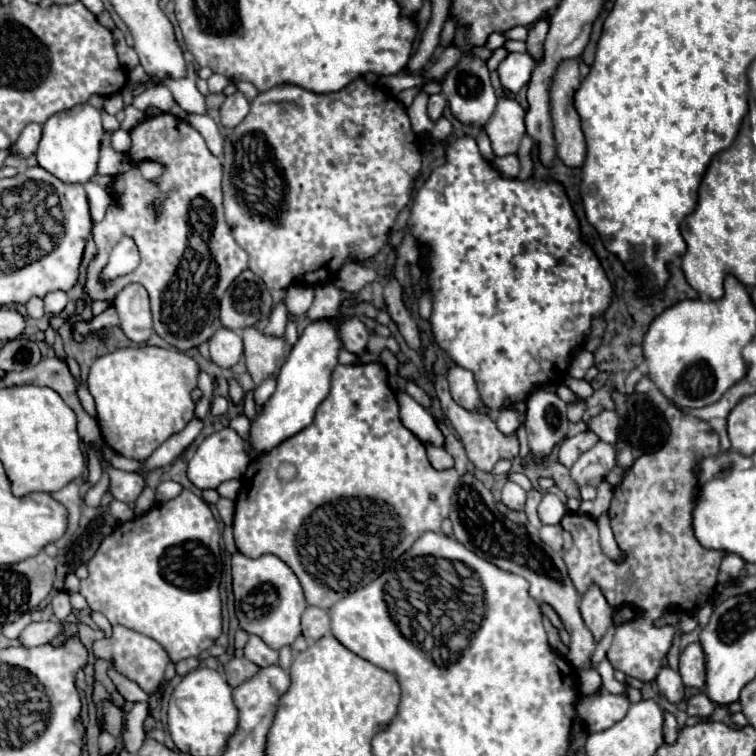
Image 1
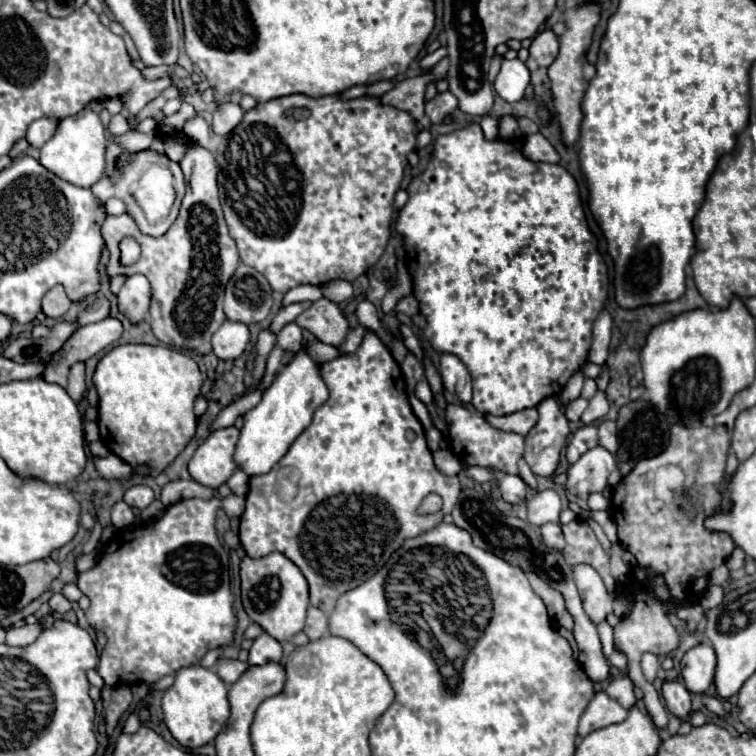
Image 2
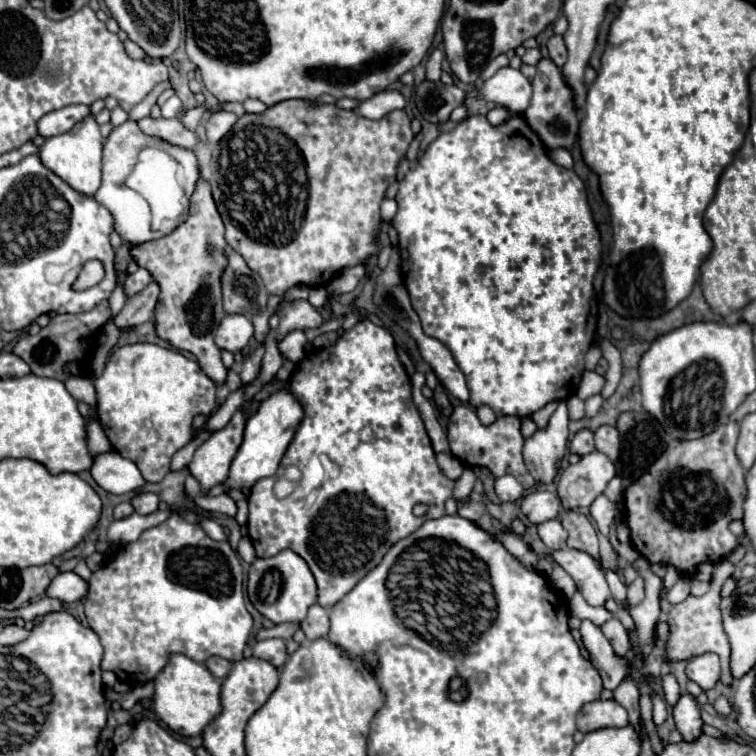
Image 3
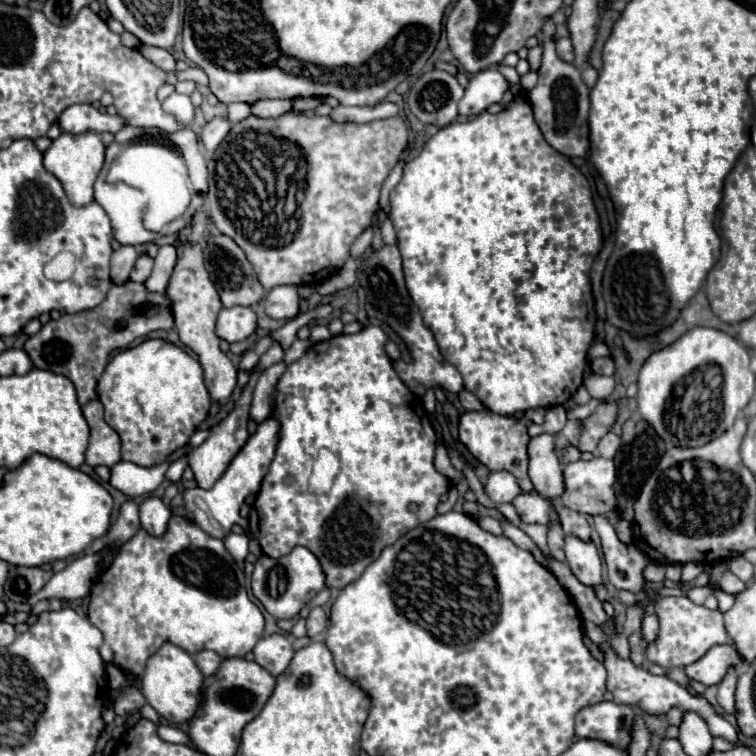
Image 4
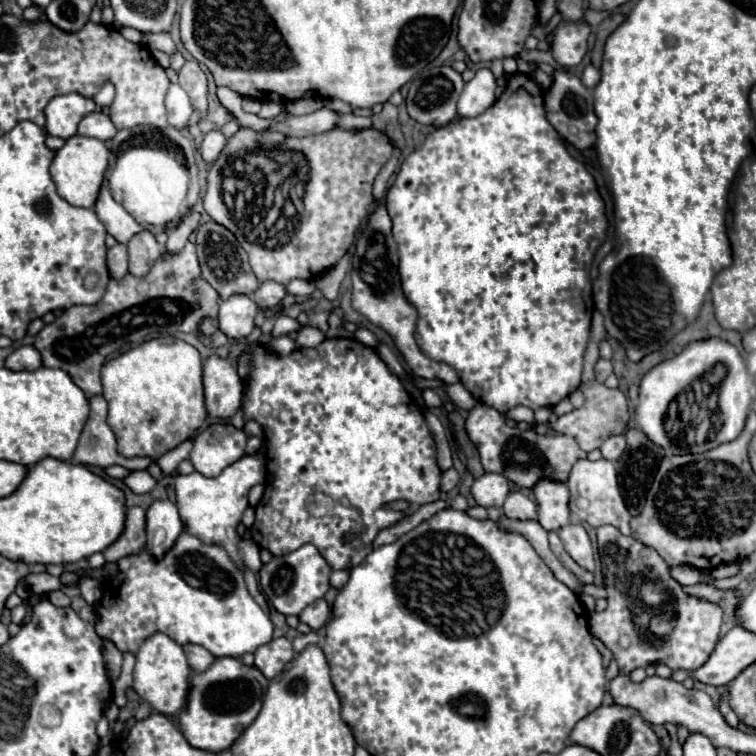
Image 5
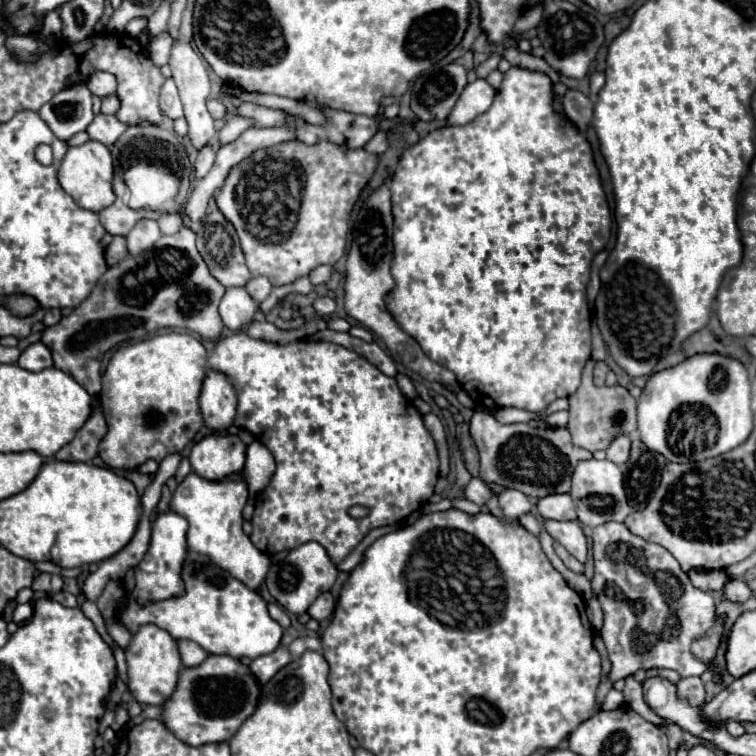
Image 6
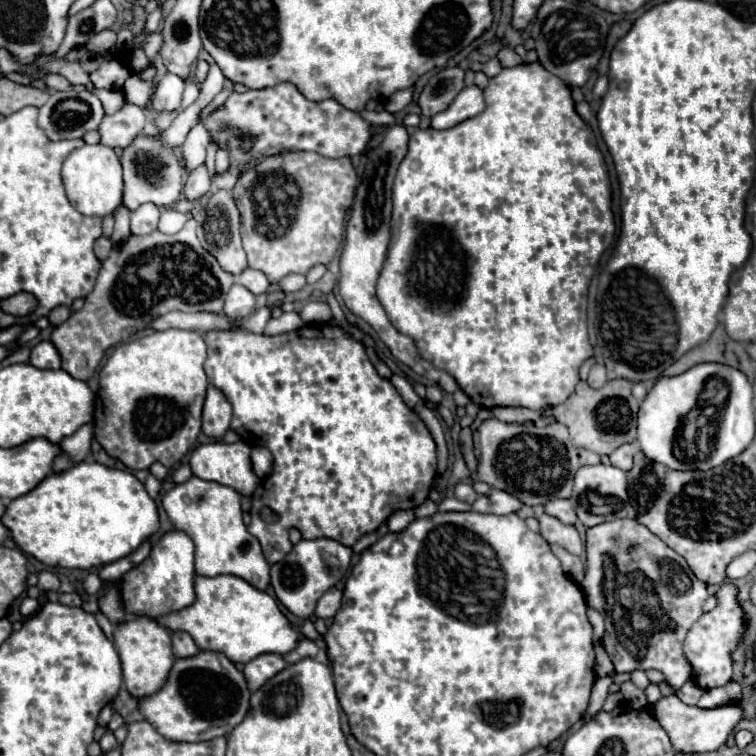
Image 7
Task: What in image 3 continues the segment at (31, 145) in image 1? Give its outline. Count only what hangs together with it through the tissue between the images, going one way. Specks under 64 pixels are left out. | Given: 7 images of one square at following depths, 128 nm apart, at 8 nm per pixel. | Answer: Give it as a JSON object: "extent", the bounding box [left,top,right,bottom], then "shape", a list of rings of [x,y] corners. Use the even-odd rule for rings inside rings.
{"extent":[38,104,90,138],"shape":[[[72,104],[72,106],[64,106],[60,110],[54,110],[50,114],[46,114],[40,122],[38,122],[38,132],[44,138],[50,136],[58,136],[68,132],[70,128],[74,128],[74,124],[78,124],[80,120],[84,120],[86,116],[90,116],[90,106],[86,104]]]}

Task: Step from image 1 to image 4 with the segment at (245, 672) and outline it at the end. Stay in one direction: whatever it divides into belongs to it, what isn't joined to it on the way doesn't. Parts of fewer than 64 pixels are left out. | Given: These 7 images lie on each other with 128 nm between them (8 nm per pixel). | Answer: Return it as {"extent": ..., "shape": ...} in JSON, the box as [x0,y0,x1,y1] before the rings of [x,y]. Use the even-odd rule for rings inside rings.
{"extent":[194,650,222,676],"shape":[[[200,650],[200,652],[194,654],[194,662],[196,662],[196,666],[200,668],[200,672],[204,676],[212,676],[218,670],[222,658],[212,650]]]}

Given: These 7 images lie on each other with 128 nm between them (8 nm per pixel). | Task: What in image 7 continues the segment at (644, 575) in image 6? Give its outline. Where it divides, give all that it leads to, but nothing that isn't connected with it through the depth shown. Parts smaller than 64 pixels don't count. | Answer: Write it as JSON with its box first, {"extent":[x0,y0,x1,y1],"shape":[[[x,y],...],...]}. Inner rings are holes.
{"extent":[580,518,708,722],"shape":[[[620,518],[612,522],[604,522],[586,530],[586,576],[580,582],[580,588],[586,596],[590,608],[604,612],[606,634],[604,648],[614,662],[616,672],[632,672],[632,670],[648,670],[654,668],[666,676],[666,682],[680,690],[682,684],[692,677],[692,666],[682,652],[682,644],[686,632],[692,624],[702,616],[702,604],[708,598],[706,584],[698,580],[688,568],[684,556],[676,554],[670,546],[666,546],[656,534],[652,534],[646,526],[642,526],[634,518]],[[610,678],[596,680],[596,684],[594,684],[594,688],[592,688],[590,704],[588,704],[588,708],[586,708],[584,716],[582,716],[582,720],[584,720],[584,722],[586,722],[586,720],[590,720],[590,718],[594,718],[594,716],[602,710],[602,704],[604,704],[604,700],[606,700],[606,696],[608,696],[608,686],[610,686],[610,684],[612,684],[612,680],[610,680]]]}

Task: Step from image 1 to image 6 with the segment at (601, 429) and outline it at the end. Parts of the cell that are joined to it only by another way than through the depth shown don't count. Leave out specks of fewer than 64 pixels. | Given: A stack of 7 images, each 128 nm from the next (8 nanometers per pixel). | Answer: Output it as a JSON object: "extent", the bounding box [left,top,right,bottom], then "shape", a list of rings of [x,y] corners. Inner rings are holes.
{"extent":[606,436,630,464],"shape":[[[618,436],[610,448],[606,450],[608,460],[612,460],[614,464],[626,464],[628,456],[630,456],[630,438],[628,436]]]}

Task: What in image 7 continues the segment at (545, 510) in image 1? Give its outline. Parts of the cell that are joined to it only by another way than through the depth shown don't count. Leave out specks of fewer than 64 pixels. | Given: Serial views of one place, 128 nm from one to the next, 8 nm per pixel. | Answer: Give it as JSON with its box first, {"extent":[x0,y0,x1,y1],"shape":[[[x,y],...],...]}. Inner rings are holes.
{"extent":[472,488,522,514],"shape":[[[492,488],[490,494],[480,494],[476,498],[476,502],[472,504],[472,510],[474,512],[486,512],[486,514],[512,514],[512,512],[518,512],[518,508],[522,506],[522,502],[504,492],[504,490],[496,490]]]}

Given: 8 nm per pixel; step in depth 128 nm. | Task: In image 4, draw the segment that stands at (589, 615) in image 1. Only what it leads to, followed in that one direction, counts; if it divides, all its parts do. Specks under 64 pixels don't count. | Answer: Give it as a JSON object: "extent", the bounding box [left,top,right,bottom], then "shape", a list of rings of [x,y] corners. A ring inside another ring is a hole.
{"extent":[564,536,602,586],"shape":[[[566,536],[564,542],[566,562],[570,570],[576,574],[576,578],[588,586],[602,584],[602,562],[596,546],[576,536]]]}

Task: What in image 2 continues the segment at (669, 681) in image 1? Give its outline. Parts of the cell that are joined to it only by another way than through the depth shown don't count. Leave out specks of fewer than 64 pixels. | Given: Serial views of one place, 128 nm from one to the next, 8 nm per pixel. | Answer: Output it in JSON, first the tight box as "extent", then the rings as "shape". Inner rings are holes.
{"extent":[662,682,692,720],"shape":[[[664,682],[662,696],[664,696],[664,702],[666,702],[668,710],[674,716],[678,716],[680,720],[688,720],[690,718],[690,712],[692,712],[690,692],[686,690],[684,684],[680,684],[680,682]]]}

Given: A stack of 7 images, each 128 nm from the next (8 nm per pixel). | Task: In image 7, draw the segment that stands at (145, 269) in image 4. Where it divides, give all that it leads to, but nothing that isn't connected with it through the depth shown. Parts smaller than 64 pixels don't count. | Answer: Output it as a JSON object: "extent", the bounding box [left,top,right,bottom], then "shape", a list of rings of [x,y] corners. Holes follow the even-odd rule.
{"extent":[132,202,160,234],"shape":[[[146,202],[142,206],[138,206],[134,212],[132,212],[132,234],[150,234],[156,230],[158,226],[158,218],[160,218],[160,208],[152,202]]]}

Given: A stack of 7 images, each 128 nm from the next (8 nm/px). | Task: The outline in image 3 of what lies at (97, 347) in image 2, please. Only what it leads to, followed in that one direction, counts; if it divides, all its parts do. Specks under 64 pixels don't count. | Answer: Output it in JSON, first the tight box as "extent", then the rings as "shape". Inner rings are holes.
{"extent":[114,282,160,328],"shape":[[[150,282],[148,288],[144,288],[136,296],[128,298],[122,312],[114,318],[116,326],[118,328],[128,328],[128,326],[138,326],[138,324],[148,322],[152,318],[152,314],[154,314],[158,294],[160,294],[160,286],[156,282]]]}

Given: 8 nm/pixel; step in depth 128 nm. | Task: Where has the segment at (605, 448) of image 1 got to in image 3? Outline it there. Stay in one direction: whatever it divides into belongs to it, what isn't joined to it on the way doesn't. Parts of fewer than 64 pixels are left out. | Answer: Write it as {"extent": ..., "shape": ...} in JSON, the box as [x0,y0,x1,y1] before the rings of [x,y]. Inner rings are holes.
{"extent":[558,452,616,508],"shape":[[[602,452],[586,454],[578,464],[570,464],[558,482],[558,496],[564,508],[588,508],[606,484],[616,476],[614,464]]]}

